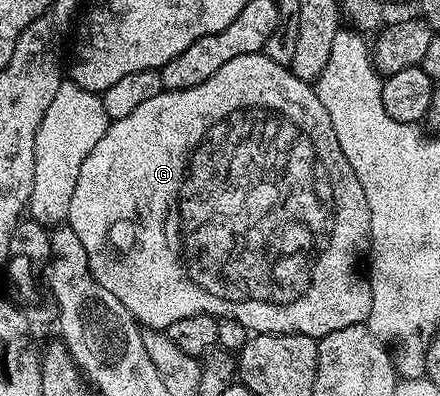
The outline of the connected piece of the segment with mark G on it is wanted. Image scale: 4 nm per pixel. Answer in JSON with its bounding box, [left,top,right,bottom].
[66,53,372,341]

